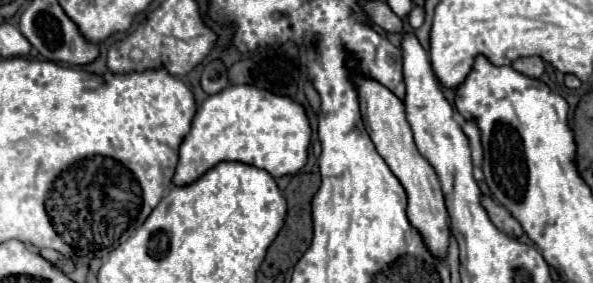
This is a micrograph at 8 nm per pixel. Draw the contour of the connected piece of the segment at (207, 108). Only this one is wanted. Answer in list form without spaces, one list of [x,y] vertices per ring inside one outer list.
[[[227,86],[219,94],[209,96],[193,118],[189,134],[179,146],[179,164],[173,176],[175,186],[187,186],[199,180],[205,172],[215,168],[221,162],[243,162],[255,168],[269,172],[273,178],[295,174],[307,162],[307,148],[311,140],[311,128],[305,110],[287,96],[277,96],[255,86]]]

